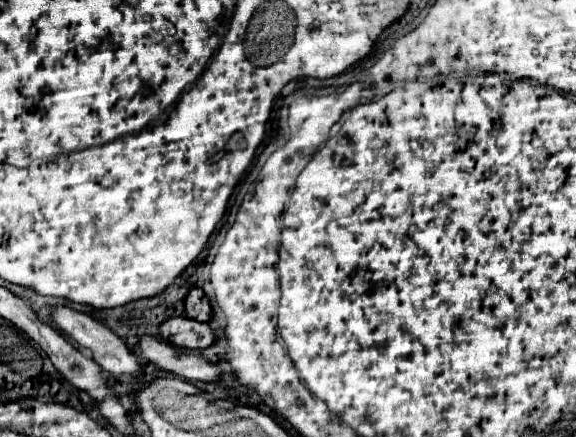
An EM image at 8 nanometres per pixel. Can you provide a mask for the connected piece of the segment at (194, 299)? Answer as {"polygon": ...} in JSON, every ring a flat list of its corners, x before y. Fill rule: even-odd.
{"polygon":[[191,287,187,297,185,297,185,315,197,321,209,321,211,317,211,305,209,299,205,297,203,289]]}

